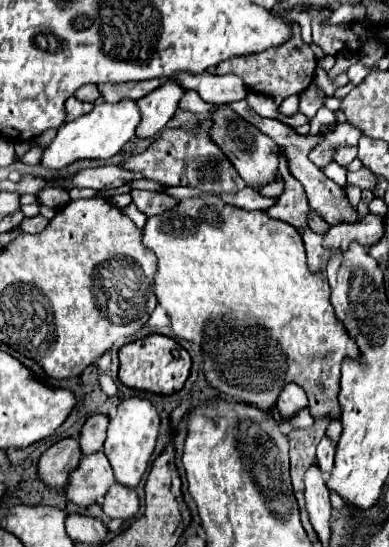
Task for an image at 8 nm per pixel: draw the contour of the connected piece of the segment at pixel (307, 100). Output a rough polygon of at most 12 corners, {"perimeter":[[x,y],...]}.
{"perimeter":[[312,83],[300,95],[300,113],[308,119],[326,103],[324,91]]}

